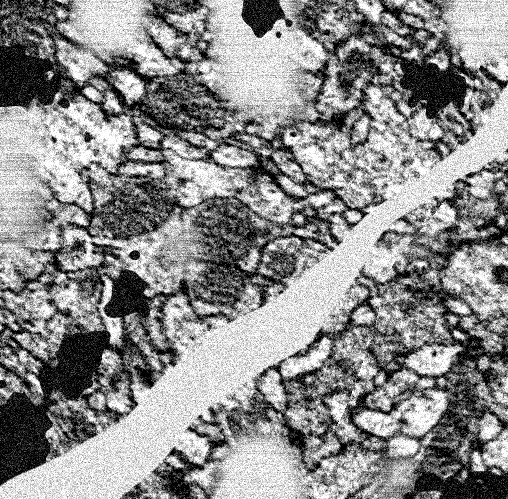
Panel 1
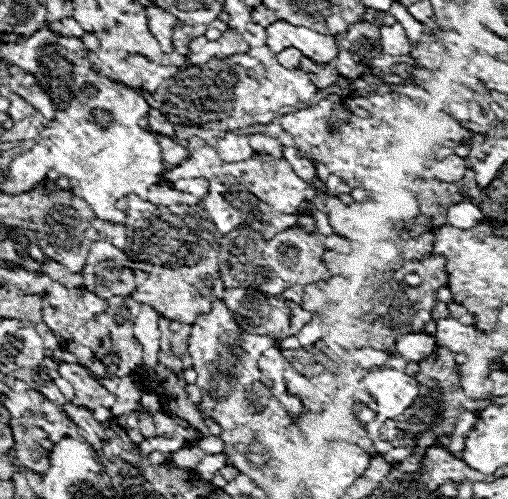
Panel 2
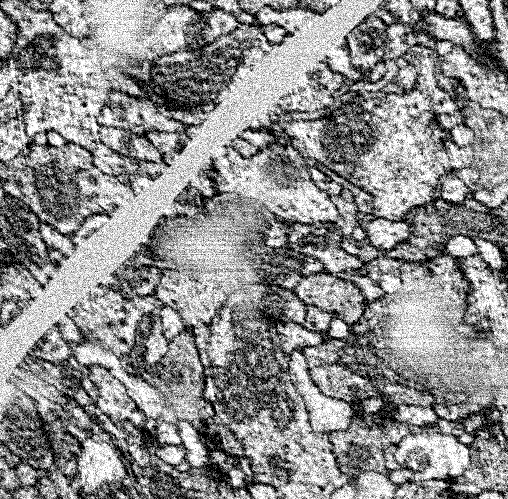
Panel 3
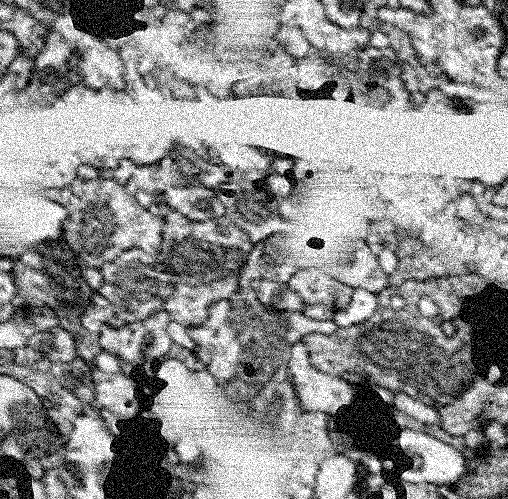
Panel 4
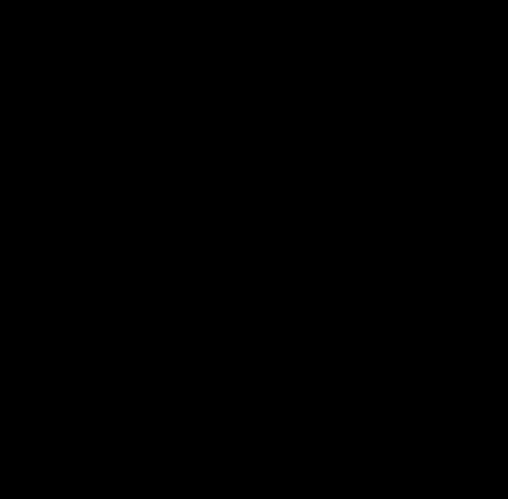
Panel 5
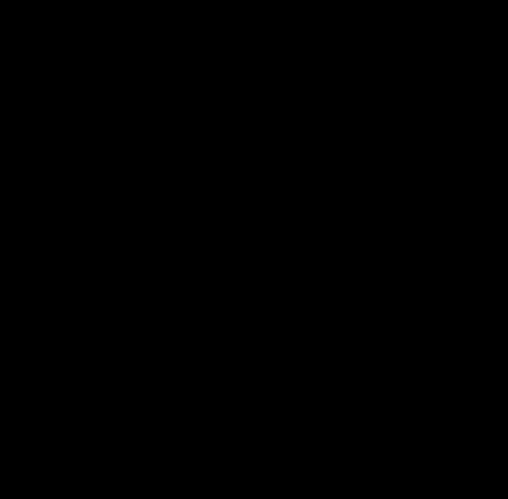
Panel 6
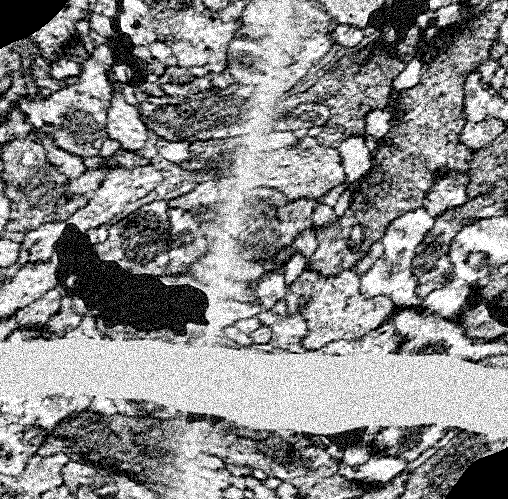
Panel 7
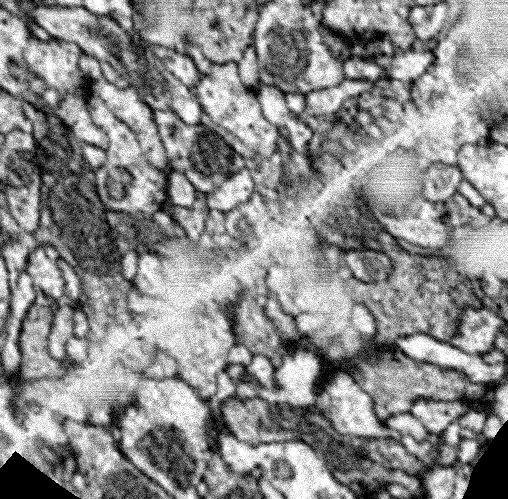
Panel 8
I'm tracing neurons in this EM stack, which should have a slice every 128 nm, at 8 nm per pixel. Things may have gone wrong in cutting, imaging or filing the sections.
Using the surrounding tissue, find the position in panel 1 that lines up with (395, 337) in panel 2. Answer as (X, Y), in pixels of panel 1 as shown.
(427, 357)

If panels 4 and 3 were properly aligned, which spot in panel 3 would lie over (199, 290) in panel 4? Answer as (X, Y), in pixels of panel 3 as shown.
(193, 279)

